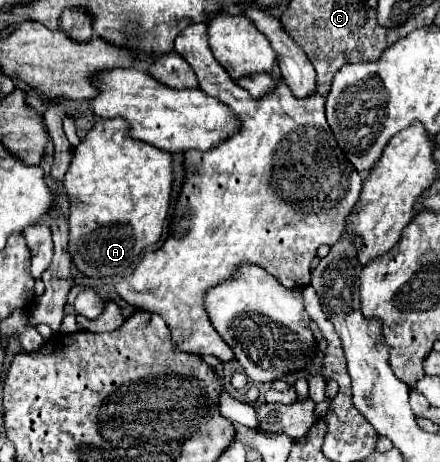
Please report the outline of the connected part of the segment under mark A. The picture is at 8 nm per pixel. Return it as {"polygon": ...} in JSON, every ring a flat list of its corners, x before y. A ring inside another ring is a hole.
{"polygon":[[122,118,98,120,88,130,86,138,72,150,72,164,64,176,64,190,70,198,68,254,72,266,88,278,124,276,138,264,140,258,136,256,162,236,172,192,172,156,166,150,130,138,128,124]]}

